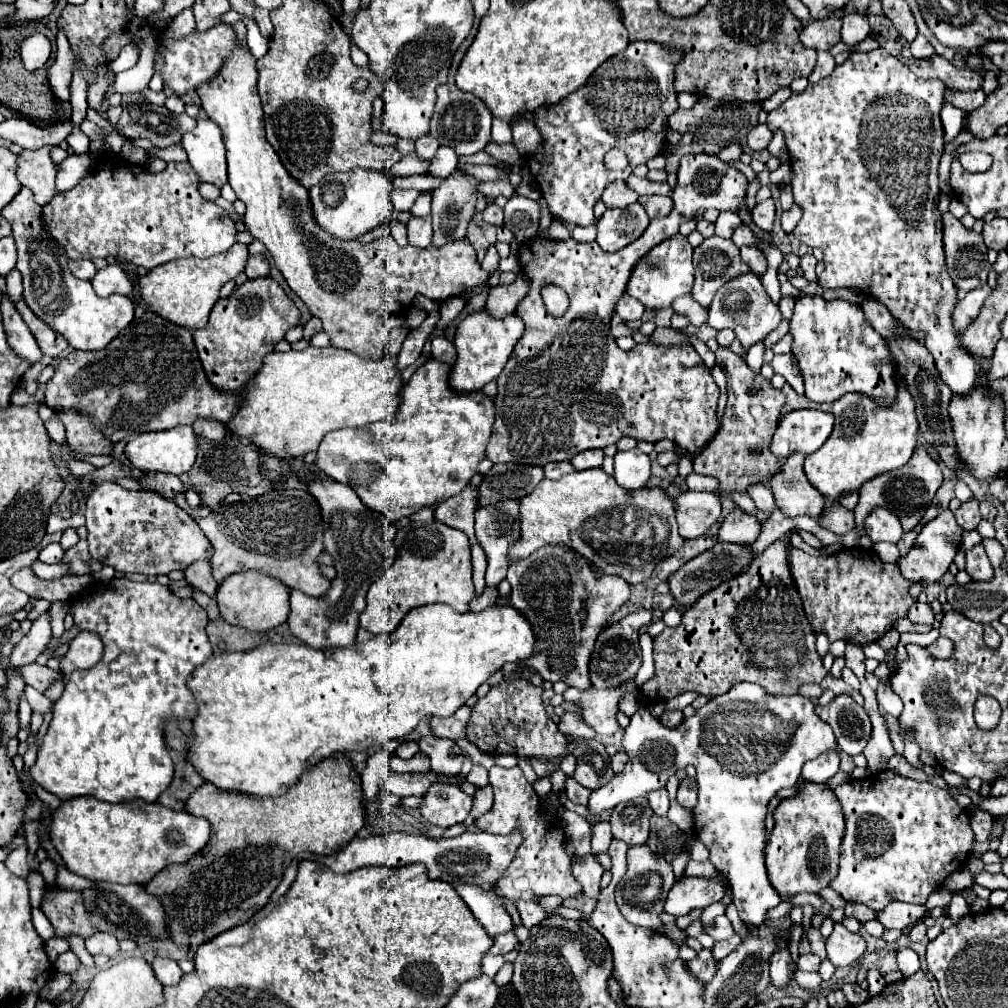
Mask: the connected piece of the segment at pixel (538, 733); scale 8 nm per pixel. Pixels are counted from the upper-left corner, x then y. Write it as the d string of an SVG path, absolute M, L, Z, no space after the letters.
M502 679L496 687L490 689L490 693L484 699L478 699L476 707L472 709L470 723L466 727L466 739L474 743L482 753L490 755L518 755L528 759L542 759L550 761L552 757L562 757L566 753L566 737L558 731L556 723L546 715L544 703L542 703L542 687L534 687L528 679Z

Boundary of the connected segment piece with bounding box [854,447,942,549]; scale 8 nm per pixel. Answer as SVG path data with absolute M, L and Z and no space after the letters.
M918 447L916 453L912 455L912 461L908 461L908 465L904 465L904 469L894 469L892 473L884 473L884 477L874 477L872 481L868 481L868 485L864 485L864 489L860 489L860 501L854 509L856 515L856 527L861 534L857 540L855 547L870 549L872 542L866 535L863 527L864 517L876 509L876 507L884 507L888 511L892 511L894 515L898 515L904 533L912 531L920 519L924 517L932 497L936 495L938 487L942 485L942 471L938 467L938 463L928 455L926 449Z

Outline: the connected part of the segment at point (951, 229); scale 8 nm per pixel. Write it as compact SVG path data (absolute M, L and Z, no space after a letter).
M952 213L944 215L944 249L948 275L958 291L968 293L986 283L990 263L982 235L966 229Z

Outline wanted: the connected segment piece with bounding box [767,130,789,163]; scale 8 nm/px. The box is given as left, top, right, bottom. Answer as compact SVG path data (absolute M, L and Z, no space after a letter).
M777 130L767 147L771 155L777 157L781 163L789 161L789 155L786 153L785 138L782 131Z

